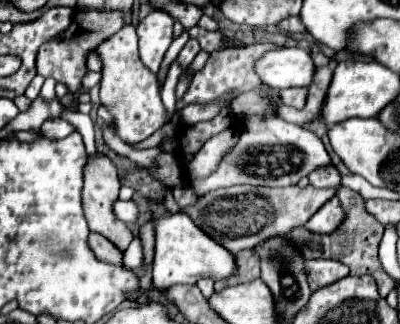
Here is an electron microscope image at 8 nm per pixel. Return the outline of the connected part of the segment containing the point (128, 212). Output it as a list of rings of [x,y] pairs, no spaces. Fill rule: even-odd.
[[[116,200],[114,202],[114,214],[116,214],[118,220],[122,220],[126,224],[132,224],[138,218],[138,208],[136,208],[136,204],[132,200],[128,200],[128,202]]]

